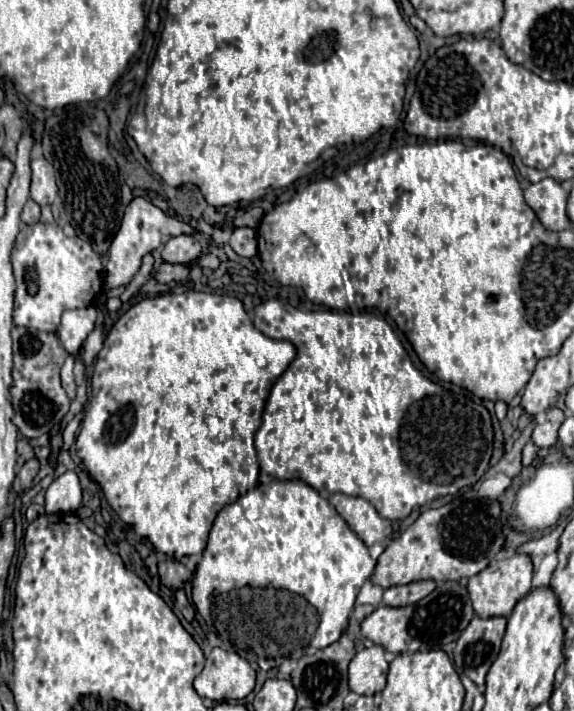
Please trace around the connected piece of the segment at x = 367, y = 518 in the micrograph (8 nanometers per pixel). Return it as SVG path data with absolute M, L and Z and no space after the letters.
M342 493L330 495L330 503L334 509L344 517L344 521L350 525L350 529L370 547L372 543L384 539L384 527L386 521L378 515L378 511L368 505L368 501L360 497L348 497Z

